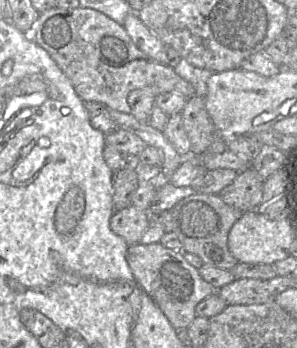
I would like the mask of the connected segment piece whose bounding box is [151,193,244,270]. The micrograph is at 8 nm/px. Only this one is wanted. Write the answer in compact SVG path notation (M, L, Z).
M194 193L178 202L171 210L151 213L151 220L159 222L165 233L174 231L178 235L182 252L197 255L205 265L231 270L238 261L228 248L228 235L243 213L226 204L218 194Z

